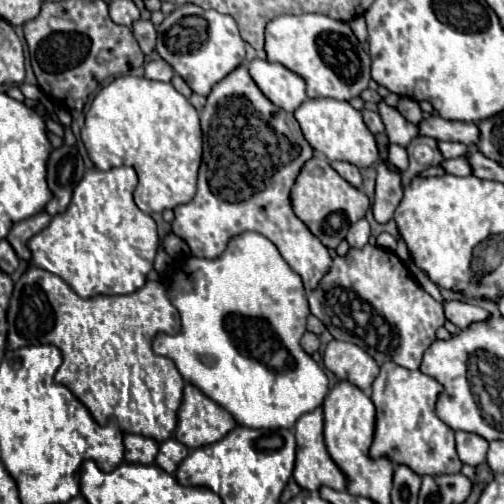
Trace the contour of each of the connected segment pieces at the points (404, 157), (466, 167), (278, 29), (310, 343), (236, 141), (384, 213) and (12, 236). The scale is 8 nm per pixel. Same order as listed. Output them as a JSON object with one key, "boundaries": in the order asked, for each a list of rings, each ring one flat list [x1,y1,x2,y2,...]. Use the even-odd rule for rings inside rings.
{"boundaries":[[[390,144,388,148,388,160,392,162,400,172,404,172,408,168,408,154,405,148,397,145]],[[460,156,460,158,454,158,454,160,444,160,442,166,446,168,448,174,472,176,472,168,470,168,470,162,468,162,468,156]],[[324,14,276,16,266,24,264,52,266,60,280,62,300,74,306,80,310,98,350,100,366,90,370,82,370,56,362,50,362,44,356,40,350,26]],[[306,332,306,334,302,336,302,348,304,348,304,352,314,354,314,352,320,348,320,340,318,340,318,336,312,334,312,332]],[[240,64,212,88,204,108,200,110,200,124,204,134,204,158,198,174,198,192,188,204,176,208,172,232,190,246,194,256,216,258,224,250,230,236,242,230,256,230,276,244,290,268,302,276,306,290,316,288,316,284,328,272,332,256,328,254,328,248,294,216,290,206,290,188,296,182,304,162,314,154,310,144,304,140,294,116,274,106,260,92,246,64]],[[384,164,376,168,376,192,372,200,372,214,378,224,388,224,394,216,394,210,398,208,402,200,402,184,400,184,400,174,390,172]],[[42,210,42,212,34,214,34,216,30,216,30,218,18,222,18,224,14,224,14,226,10,228,6,240,12,244,12,248,16,250,16,254,18,254,20,258,30,260,30,250,26,248,26,242,28,242,34,234,38,234,42,228,46,228,48,222,50,222,50,214,48,214,46,210]]]}

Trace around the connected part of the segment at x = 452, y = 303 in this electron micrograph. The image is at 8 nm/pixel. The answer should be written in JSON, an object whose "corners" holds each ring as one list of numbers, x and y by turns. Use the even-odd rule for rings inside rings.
{"corners":[[444,300,442,306,444,306,446,320,456,324,458,328,466,328,472,322,486,320,490,316,484,308,468,304,468,302,462,302,462,300]]}

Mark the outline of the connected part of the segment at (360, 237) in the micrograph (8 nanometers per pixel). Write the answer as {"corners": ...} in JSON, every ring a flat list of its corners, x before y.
{"corners":[[366,218,354,222,350,228,348,228,348,234,346,234,346,240,352,248,362,248,370,238,370,226,366,222]]}

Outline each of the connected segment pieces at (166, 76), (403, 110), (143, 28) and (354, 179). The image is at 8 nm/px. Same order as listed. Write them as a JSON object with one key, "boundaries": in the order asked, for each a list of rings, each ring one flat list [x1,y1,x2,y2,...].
{"boundaries":[[[152,60,152,62,148,62,148,64,144,66,144,76,146,76,148,80,170,82,172,76,174,76,174,72,172,72,172,68,170,68,168,62,164,62,164,60]],[[400,98,396,108,400,110,400,114,408,122,412,122,412,124,418,124,420,122,420,104,416,100,412,100,412,98]],[[136,20,130,28,134,30,134,38,138,40,140,50,148,56,154,50,154,44,156,44,156,28,154,28,154,24,150,20]],[[332,162,332,168,346,180,350,182,354,188,360,188,362,186,362,176,360,176,360,170,350,164,350,162]]]}

